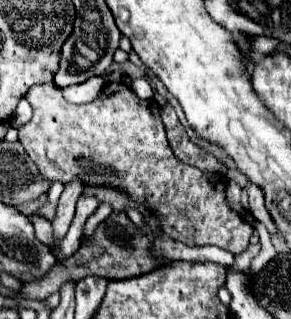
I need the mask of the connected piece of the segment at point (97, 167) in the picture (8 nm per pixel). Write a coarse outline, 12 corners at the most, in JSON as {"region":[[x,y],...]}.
{"region":[[121,81],[53,83],[19,143],[45,179],[119,189],[161,231],[245,251],[227,177],[177,161],[161,109]]}

